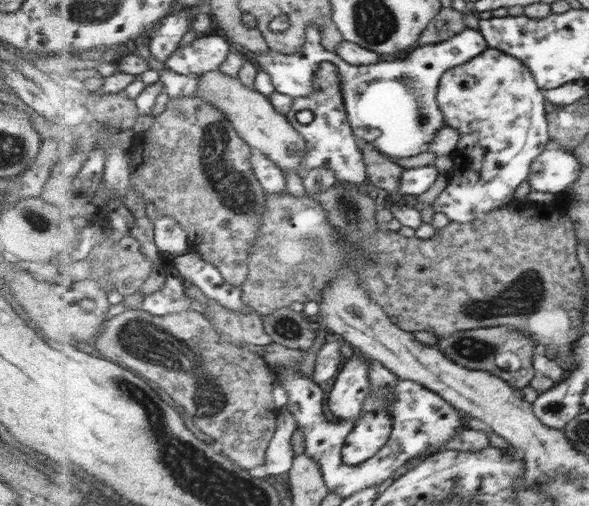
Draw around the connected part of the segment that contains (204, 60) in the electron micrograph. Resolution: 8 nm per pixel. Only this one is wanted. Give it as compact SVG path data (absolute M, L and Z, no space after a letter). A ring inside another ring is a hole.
M199 34L191 44L178 48L164 64L180 75L207 74L220 70L235 49L227 37Z

